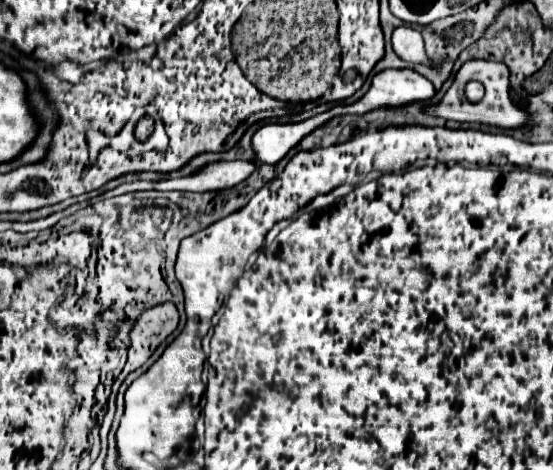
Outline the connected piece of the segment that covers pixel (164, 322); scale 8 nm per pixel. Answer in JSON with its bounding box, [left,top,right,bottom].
[124,302,178,372]

